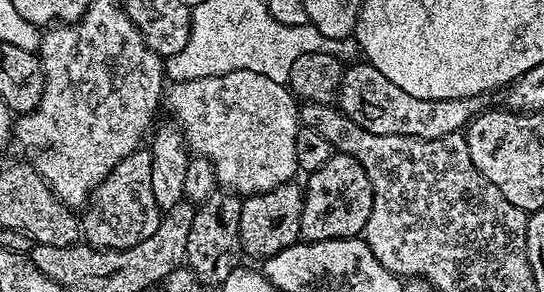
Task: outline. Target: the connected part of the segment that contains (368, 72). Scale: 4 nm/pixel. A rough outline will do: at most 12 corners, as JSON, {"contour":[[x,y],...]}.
{"contour":[[363,60],[338,109],[378,136],[438,140],[489,109],[482,94],[418,100]]}

